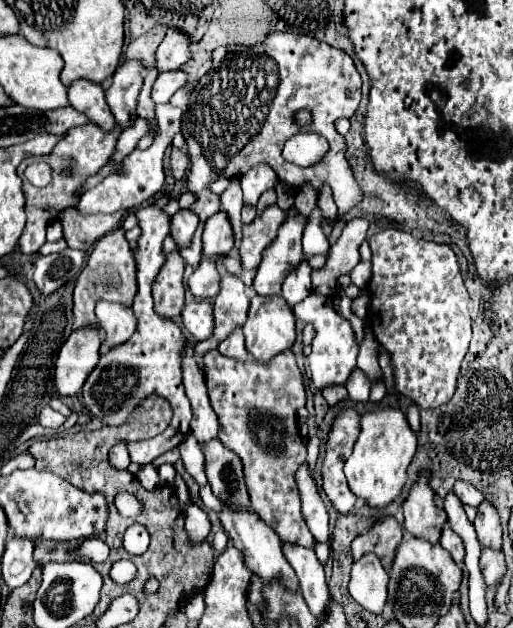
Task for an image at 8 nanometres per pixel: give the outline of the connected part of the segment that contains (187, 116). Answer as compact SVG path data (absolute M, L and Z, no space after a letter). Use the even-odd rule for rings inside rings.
M274 31L254 47L216 47L212 57L216 67L198 81L182 117L182 135L186 139L186 149L192 163L188 173L188 189L198 195L190 209L200 217L192 243L180 249L180 255L192 266L198 266L201 260L204 221L220 209L218 195L208 191L208 183L216 181L218 177L238 177L258 163L268 163L280 181L290 183L294 191L304 183L312 183L316 189L320 189L320 185L326 181L332 187L340 215L350 211L362 199L362 191L354 181L350 165L344 157L344 137L334 129L334 121L338 117L352 117L360 105L362 81L348 53L308 35ZM298 109L312 111L314 121L310 127L292 127L292 115ZM300 131L318 133L330 143L330 149L322 161L306 169L292 165L282 157L282 147L288 137Z

